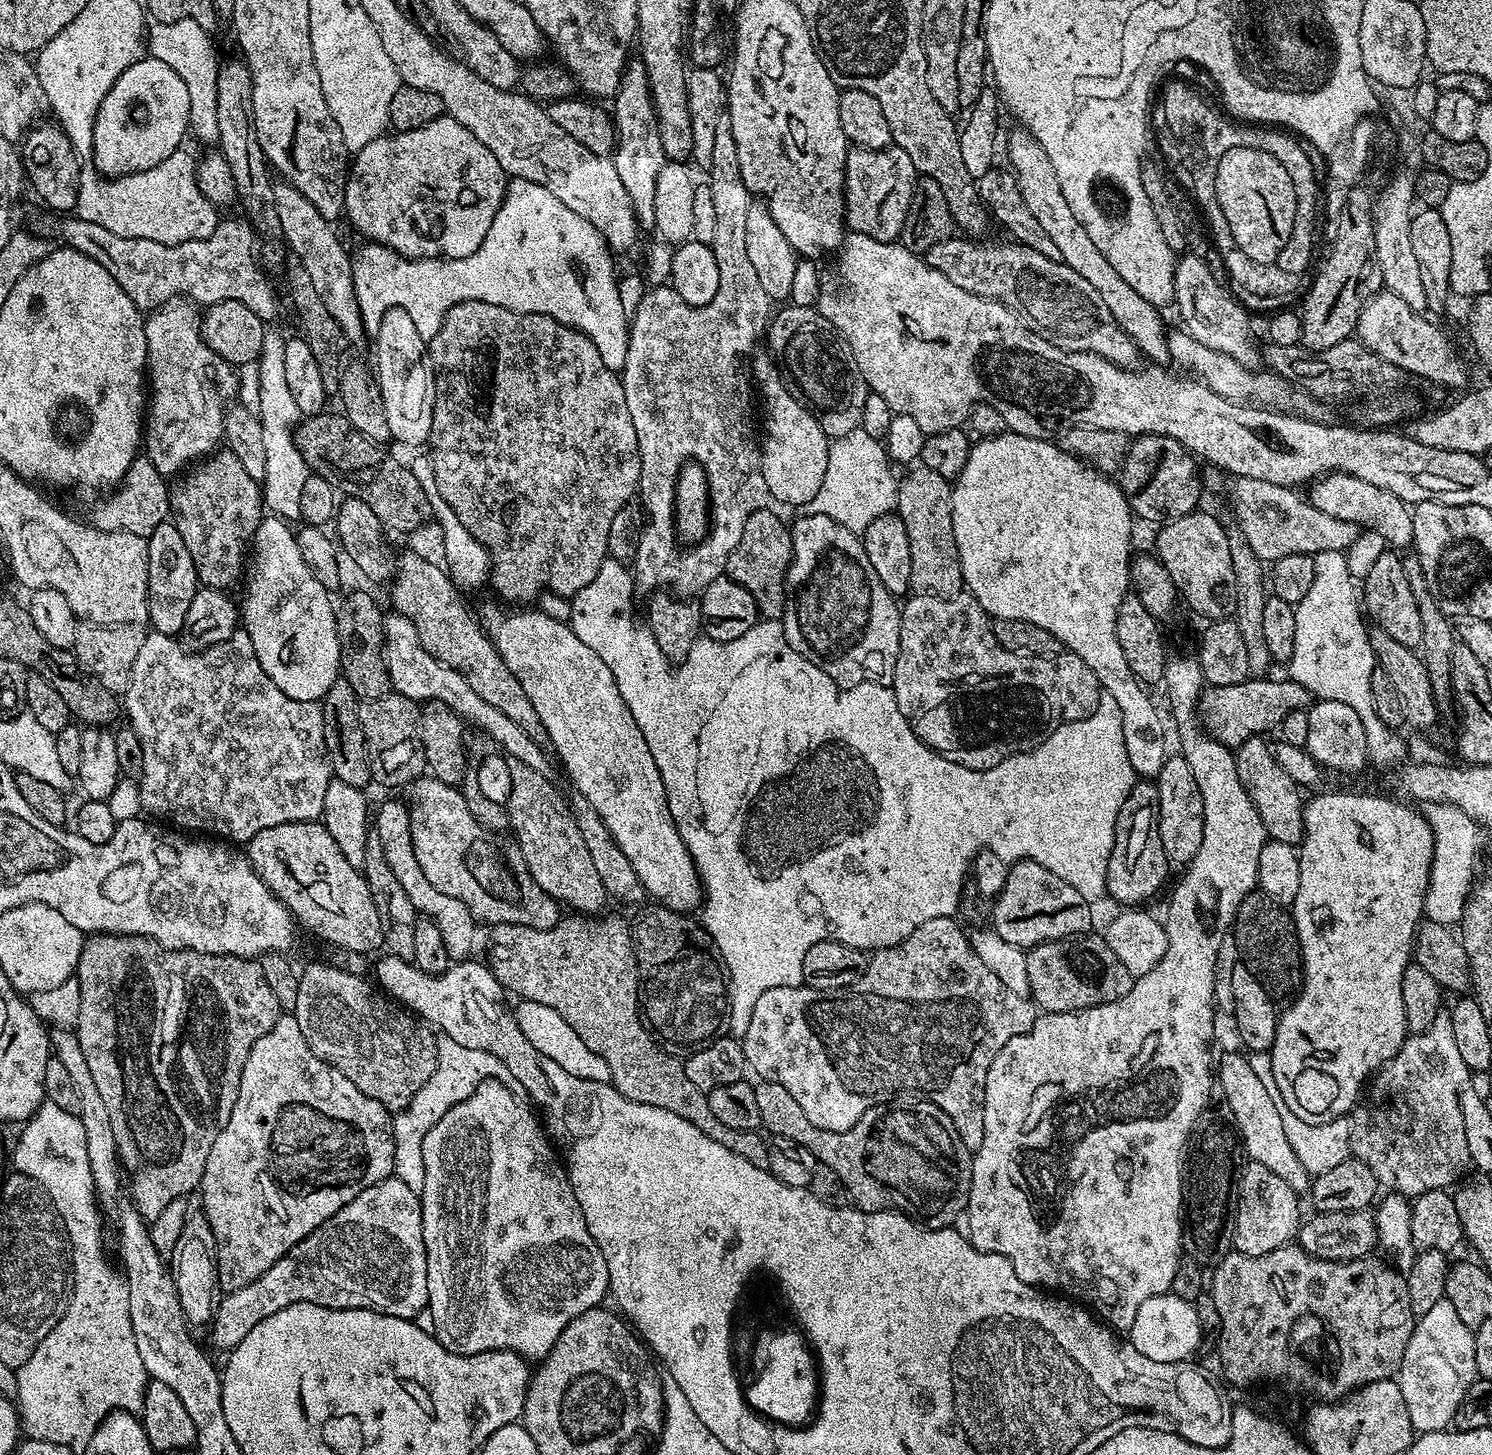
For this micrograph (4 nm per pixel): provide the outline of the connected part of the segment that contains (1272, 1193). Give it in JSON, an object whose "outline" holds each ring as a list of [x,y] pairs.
{"outline":[[[1248,1160],[1238,1172],[1238,1191],[1234,1201],[1236,1225],[1232,1239],[1235,1251],[1261,1256],[1295,1241],[1302,1223],[1300,1200],[1297,1192],[1274,1174],[1274,1170],[1268,1170],[1262,1162]]]}

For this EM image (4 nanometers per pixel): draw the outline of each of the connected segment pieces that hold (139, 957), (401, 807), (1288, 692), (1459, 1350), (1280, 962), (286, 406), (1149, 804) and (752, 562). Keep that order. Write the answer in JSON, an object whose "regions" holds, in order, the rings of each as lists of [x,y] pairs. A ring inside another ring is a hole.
{"regions":[[[[92,934],[84,941],[84,949],[78,958],[75,978],[81,988],[81,1006],[78,1010],[74,1031],[82,1046],[82,1054],[86,1054],[86,1063],[90,1065],[90,1074],[94,1083],[102,1093],[102,1102],[106,1102],[106,1110],[110,1114],[110,1122],[114,1125],[116,1149],[120,1152],[120,1162],[125,1169],[132,1171],[132,1194],[134,1206],[140,1215],[151,1222],[170,1206],[170,1202],[191,1197],[199,1189],[202,1174],[206,1170],[206,1157],[210,1154],[210,1146],[214,1146],[214,1138],[226,1126],[230,1118],[230,1110],[234,1110],[234,1102],[238,1098],[238,1086],[242,1078],[242,1070],[246,1066],[246,1058],[250,1058],[250,1050],[262,1034],[266,1034],[278,1022],[282,1009],[278,998],[274,998],[266,977],[262,975],[259,959],[242,956],[219,956],[191,950],[173,950],[162,947],[157,940],[149,936],[121,934]]],[[[403,799],[388,800],[377,812],[375,809],[374,832],[385,848],[387,865],[394,870],[399,885],[406,890],[407,897],[410,898],[417,913],[423,914],[434,922],[434,926],[438,926],[438,934],[442,934],[450,960],[459,962],[469,959],[473,955],[472,947],[476,944],[478,921],[461,900],[450,898],[450,894],[442,894],[442,890],[435,888],[426,878],[426,874],[422,874],[422,866],[418,866],[418,858],[414,858],[407,803]]],[[[1291,678],[1284,680],[1248,679],[1238,686],[1208,686],[1200,693],[1198,705],[1198,720],[1205,733],[1219,744],[1225,744],[1228,748],[1236,749],[1239,744],[1246,742],[1252,736],[1264,736],[1268,731],[1279,729],[1282,718],[1299,708],[1307,709],[1313,703],[1312,693],[1306,691],[1300,684],[1294,683]]],[[[1442,1299],[1413,1323],[1410,1342],[1406,1342],[1406,1354],[1400,1363],[1398,1383],[1402,1398],[1406,1398],[1406,1410],[1410,1410],[1413,1429],[1420,1434],[1445,1431],[1476,1379],[1476,1333],[1462,1322],[1452,1303]]],[[[1249,892],[1236,911],[1234,937],[1239,959],[1273,997],[1281,998],[1280,996],[1286,995],[1288,991],[1291,993],[1301,983],[1300,940],[1296,937],[1296,921],[1285,905],[1279,904],[1265,892]]],[[[272,330],[265,331],[260,351],[259,401],[262,422],[262,443],[266,449],[266,478],[262,482],[264,507],[273,516],[287,522],[300,520],[302,485],[306,483],[309,470],[302,454],[296,448],[294,429],[302,417],[294,397],[290,395],[290,386],[286,382],[286,346],[285,337]]],[[[1141,779],[1130,790],[1122,810],[1116,819],[1116,837],[1106,870],[1106,892],[1120,906],[1140,906],[1164,884],[1168,876],[1170,861],[1162,850],[1162,834],[1158,830],[1160,821],[1160,789],[1151,779]]],[[[771,507],[759,508],[746,518],[746,527],[742,529],[742,538],[730,554],[726,575],[738,586],[750,590],[756,603],[757,613],[765,620],[780,620],[784,615],[784,579],[792,561],[792,530]]]]}

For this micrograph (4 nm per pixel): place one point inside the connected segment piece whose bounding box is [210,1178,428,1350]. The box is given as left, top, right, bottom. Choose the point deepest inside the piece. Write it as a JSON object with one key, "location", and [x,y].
{"location":[371,1254]}

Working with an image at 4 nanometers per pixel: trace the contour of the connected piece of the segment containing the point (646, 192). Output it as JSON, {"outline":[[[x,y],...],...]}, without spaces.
{"outline":[[[639,58],[629,59],[620,79],[620,89],[611,104],[610,115],[616,125],[616,147],[610,159],[618,170],[618,178],[622,178],[622,186],[626,186],[626,194],[630,194],[637,225],[641,229],[652,230],[655,226],[655,186],[666,159],[658,132],[654,102],[647,84],[646,70]]]}

